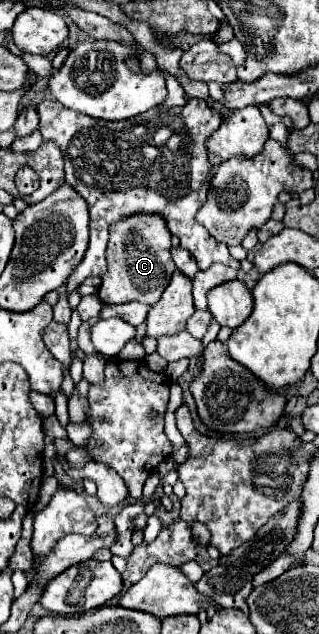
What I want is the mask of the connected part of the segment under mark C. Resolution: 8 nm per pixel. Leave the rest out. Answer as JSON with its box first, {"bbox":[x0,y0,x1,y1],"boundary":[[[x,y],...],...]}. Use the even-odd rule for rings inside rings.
{"bbox":[98,215,176,305],"boundary":[[[128,215],[118,223],[110,225],[108,249],[106,249],[108,271],[102,275],[98,297],[102,303],[130,303],[140,301],[154,305],[162,291],[168,287],[170,277],[176,269],[170,257],[170,231],[162,215]]]}

